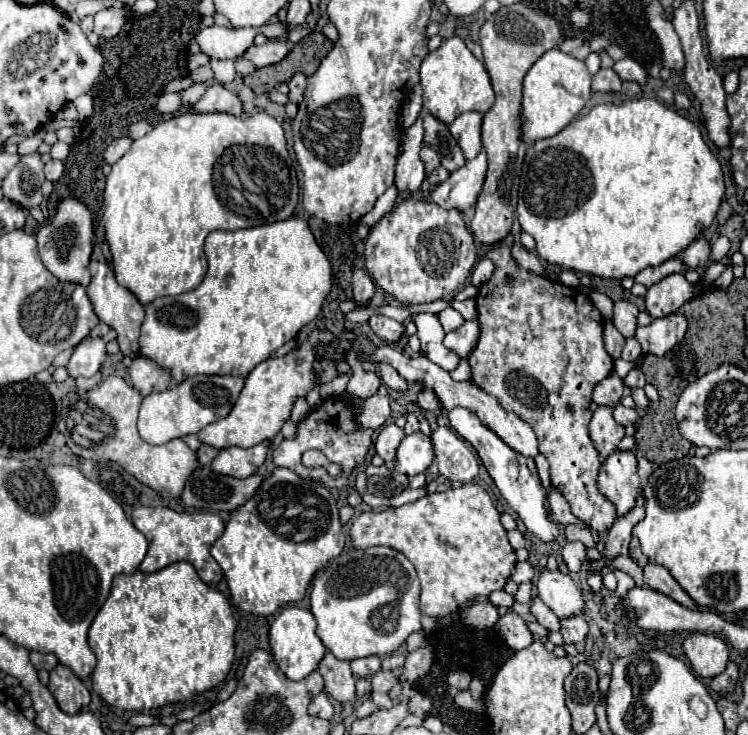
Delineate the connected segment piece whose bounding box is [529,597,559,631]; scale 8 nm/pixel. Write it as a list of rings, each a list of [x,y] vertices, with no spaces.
[[[539,597],[531,601],[529,609],[531,609],[531,615],[535,617],[535,621],[539,625],[543,625],[545,629],[549,629],[549,631],[557,631],[559,629],[559,617]]]

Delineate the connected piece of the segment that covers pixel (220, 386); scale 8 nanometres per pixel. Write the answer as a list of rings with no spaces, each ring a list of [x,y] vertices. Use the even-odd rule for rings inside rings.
[[[195,375],[165,391],[145,395],[137,419],[141,439],[151,445],[161,445],[167,443],[169,439],[187,433],[197,433],[201,427],[225,417],[231,411],[233,403],[237,401],[237,395],[241,393],[243,381],[245,381],[243,377],[235,375]]]

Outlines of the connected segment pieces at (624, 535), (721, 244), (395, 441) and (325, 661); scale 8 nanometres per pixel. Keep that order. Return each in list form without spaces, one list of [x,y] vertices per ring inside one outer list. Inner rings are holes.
[[[639,493],[635,507],[619,517],[613,527],[607,533],[607,545],[603,551],[603,557],[617,557],[617,555],[627,555],[629,553],[629,541],[631,541],[631,531],[635,523],[639,523],[645,517],[645,497]]]
[[[719,237],[713,247],[711,247],[711,261],[721,261],[727,253],[729,253],[729,239],[727,237]]]
[[[395,423],[383,425],[379,437],[375,439],[377,455],[379,455],[385,463],[393,463],[393,461],[395,461],[397,447],[399,447],[399,443],[401,443],[403,437],[405,437],[405,431],[403,431],[401,427],[397,427]]]
[[[331,651],[319,663],[319,673],[325,679],[325,693],[339,703],[355,699],[355,679],[351,675],[349,661],[337,659]]]

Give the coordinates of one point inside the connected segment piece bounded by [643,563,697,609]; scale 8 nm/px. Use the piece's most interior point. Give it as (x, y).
(658, 578)

